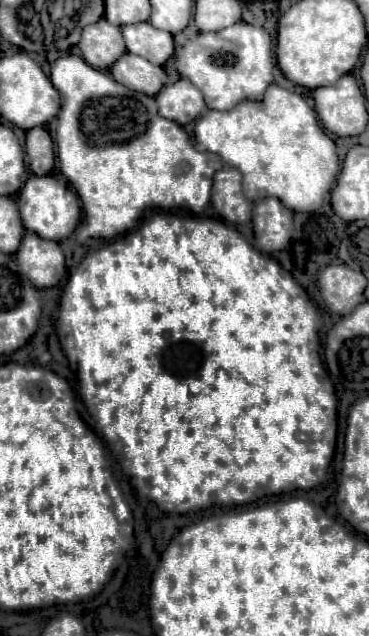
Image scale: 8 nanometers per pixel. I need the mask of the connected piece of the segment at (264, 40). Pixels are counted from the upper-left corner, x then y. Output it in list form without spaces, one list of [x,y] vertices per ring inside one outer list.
[[[244,21],[216,33],[196,35],[180,49],[176,63],[178,73],[202,91],[206,107],[218,111],[230,111],[242,101],[260,101],[266,87],[272,83],[274,65],[276,61],[272,57],[272,39],[268,31]]]

